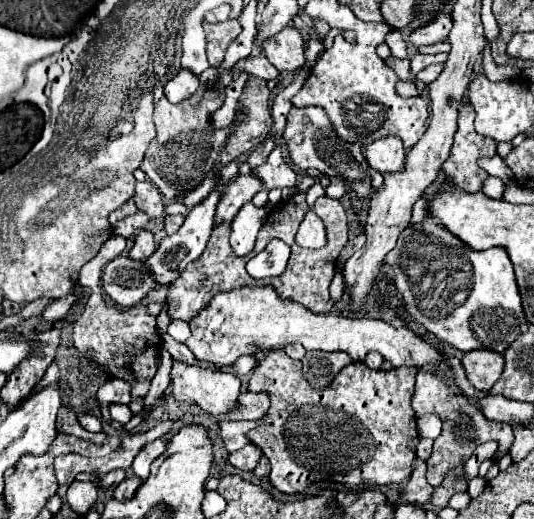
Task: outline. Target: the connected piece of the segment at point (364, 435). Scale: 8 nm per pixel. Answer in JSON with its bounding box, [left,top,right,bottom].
[246,349,418,495]

